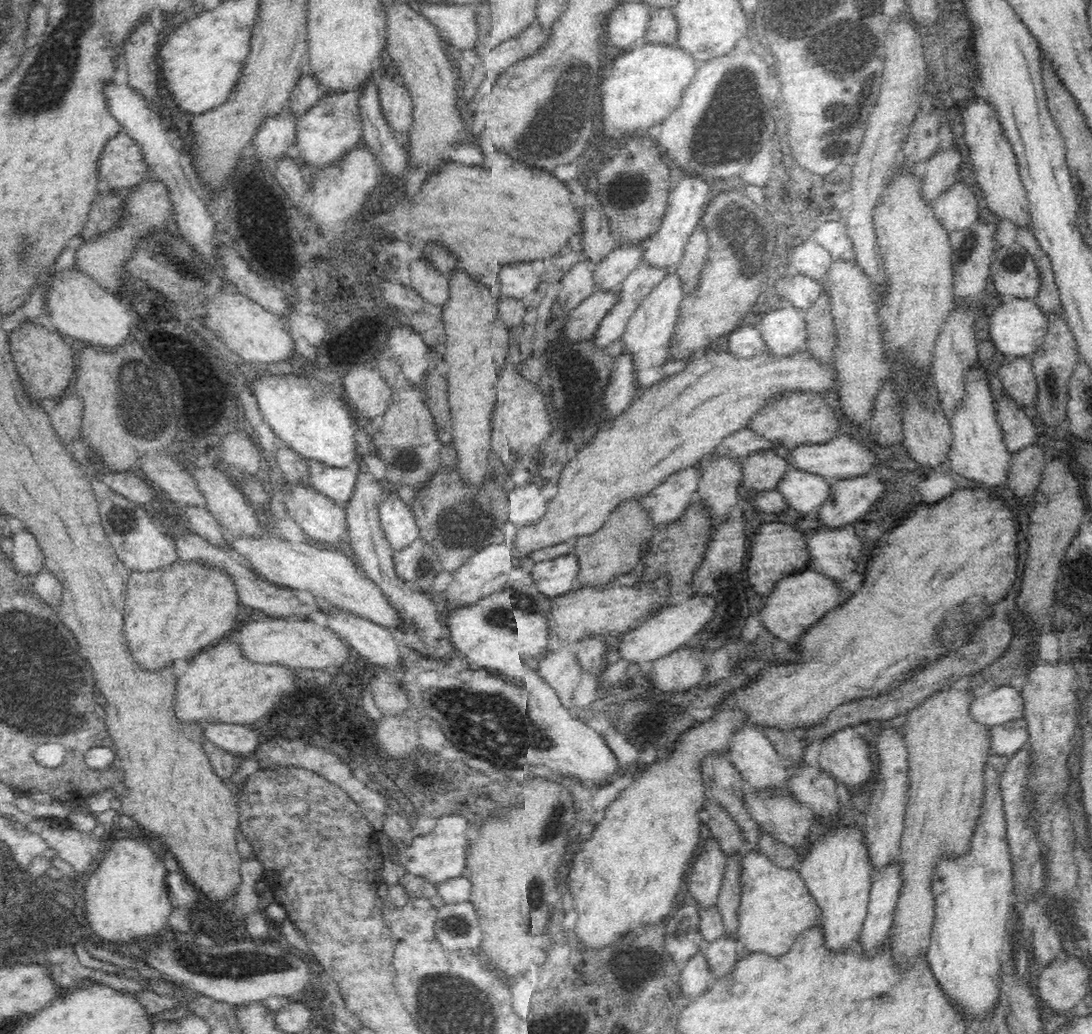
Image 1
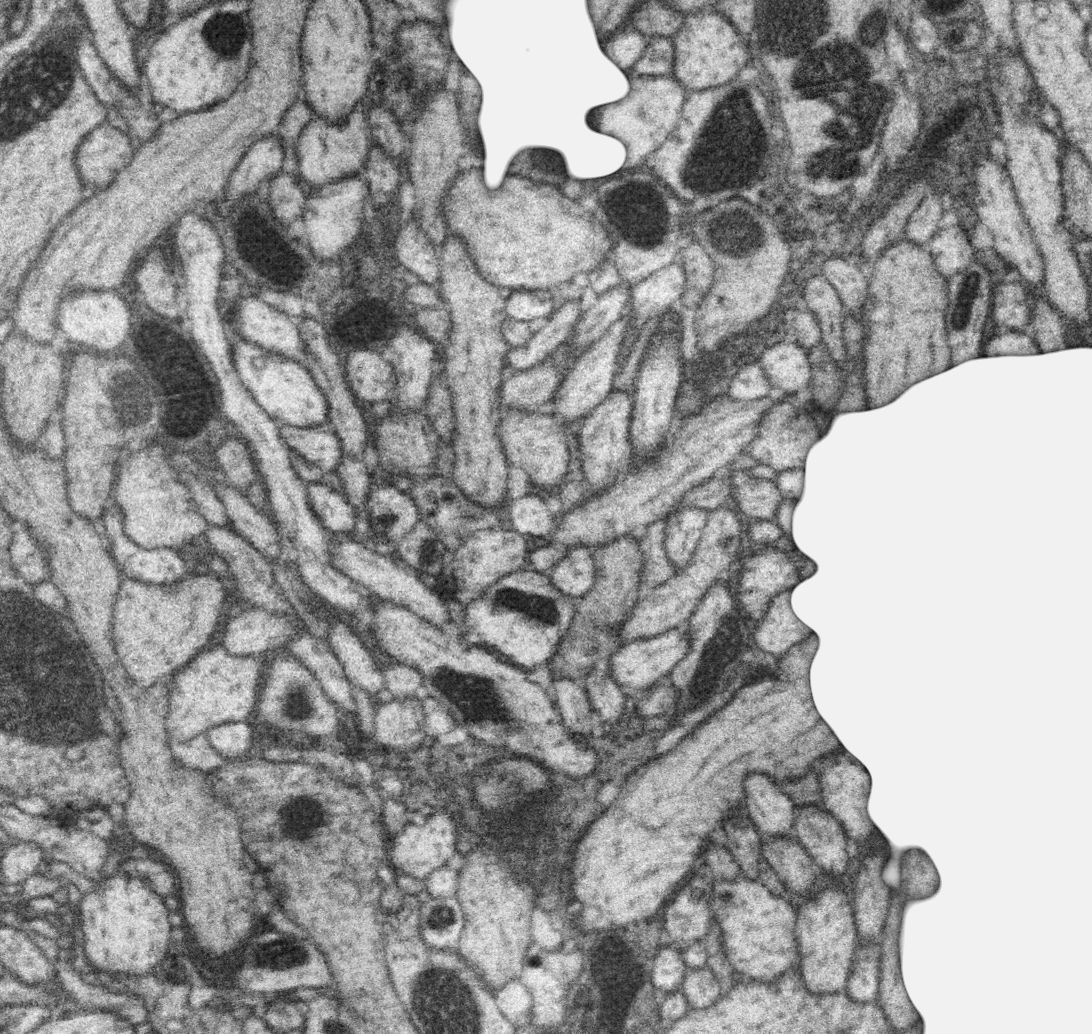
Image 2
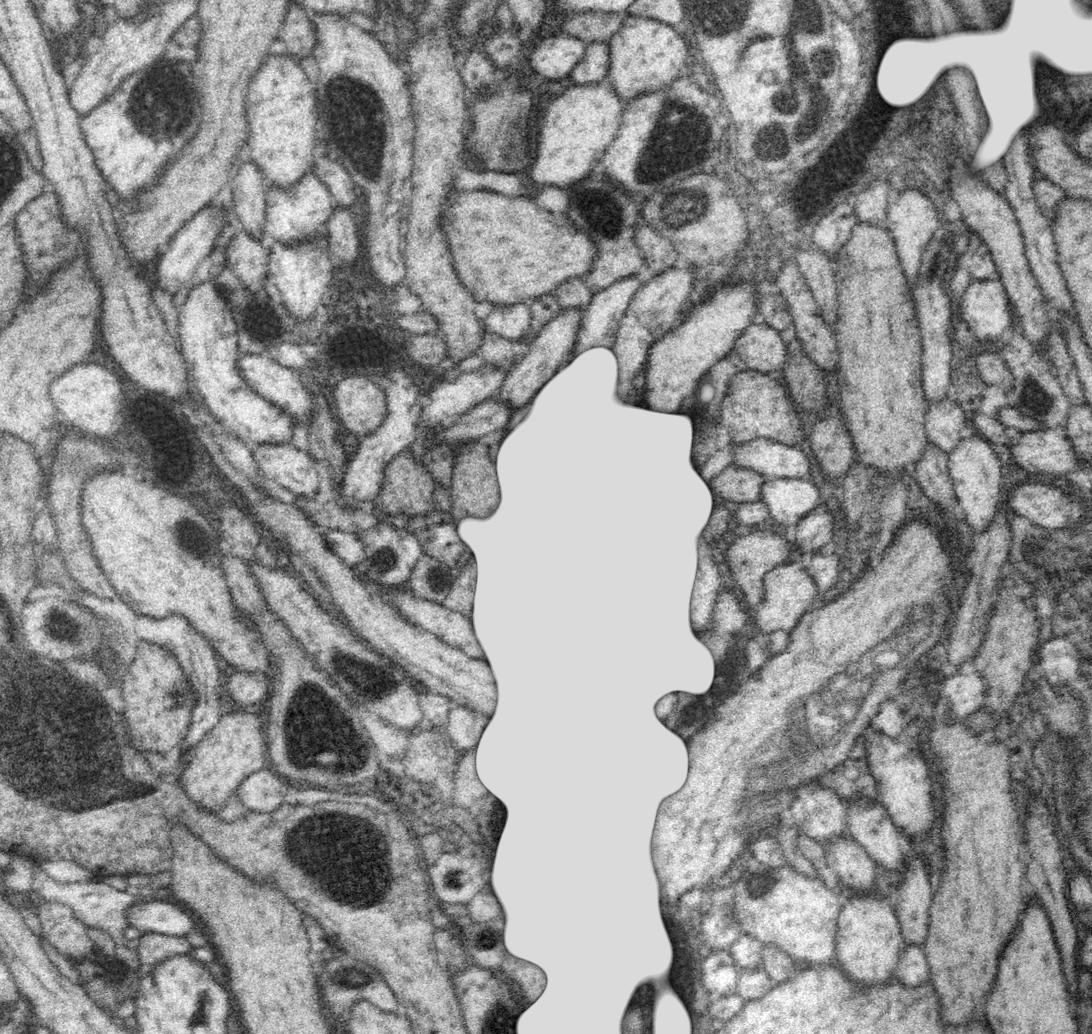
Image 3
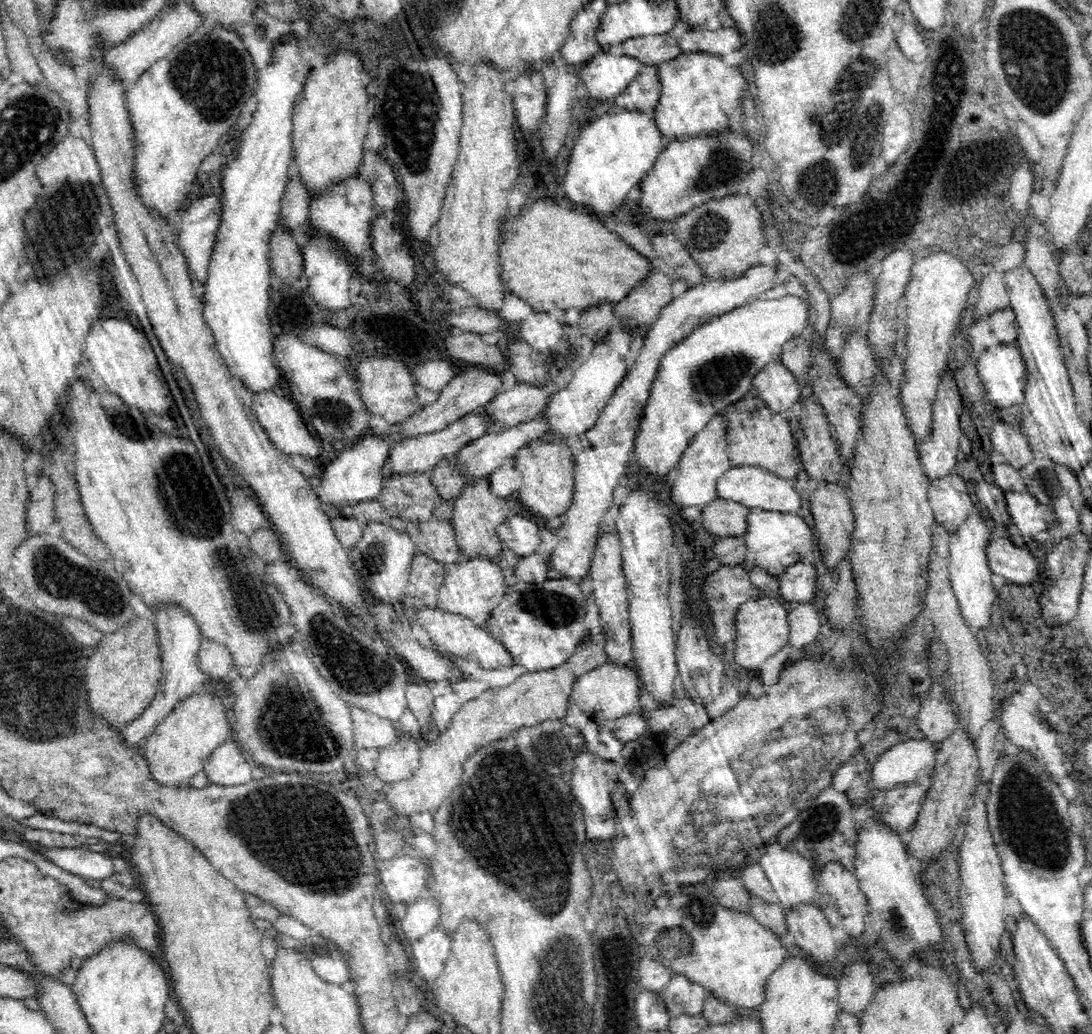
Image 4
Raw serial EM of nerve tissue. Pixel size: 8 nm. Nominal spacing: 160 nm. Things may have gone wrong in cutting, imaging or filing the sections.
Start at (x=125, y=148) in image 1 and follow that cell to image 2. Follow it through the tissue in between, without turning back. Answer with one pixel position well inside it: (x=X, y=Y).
(x=105, y=152)

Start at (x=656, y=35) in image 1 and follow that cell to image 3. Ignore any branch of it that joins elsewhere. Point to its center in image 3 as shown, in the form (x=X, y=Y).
(x=595, y=66)

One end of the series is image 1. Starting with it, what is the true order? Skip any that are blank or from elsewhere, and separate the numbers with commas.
1, 2, 3, 4

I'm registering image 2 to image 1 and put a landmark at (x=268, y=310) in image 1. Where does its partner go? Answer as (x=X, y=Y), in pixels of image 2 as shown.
(x=261, y=293)

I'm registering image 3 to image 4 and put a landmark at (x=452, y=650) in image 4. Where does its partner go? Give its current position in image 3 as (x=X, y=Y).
(x=469, y=661)

